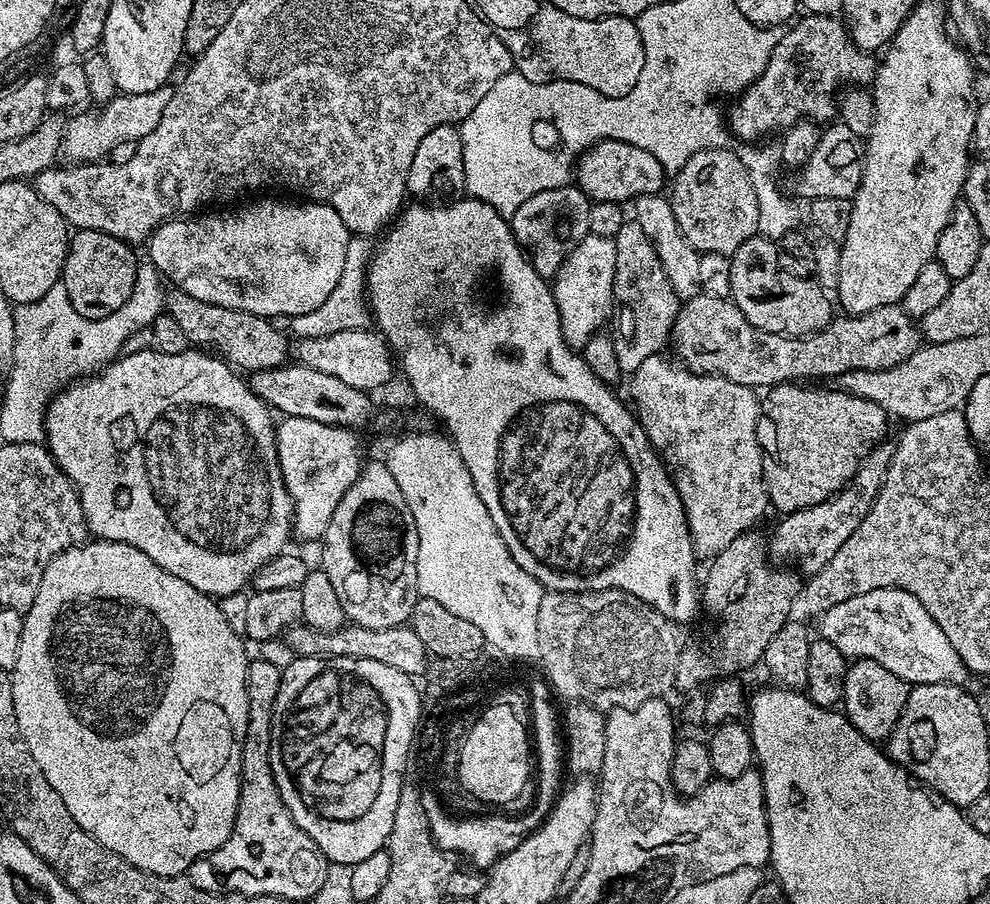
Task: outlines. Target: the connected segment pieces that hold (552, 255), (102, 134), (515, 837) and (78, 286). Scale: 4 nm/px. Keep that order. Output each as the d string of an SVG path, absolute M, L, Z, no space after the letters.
M565 186L554 190L542 190L534 198L526 198L510 218L512 232L531 259L534 270L545 278L555 277L564 258L574 246L590 235L590 206L593 201L579 186Z
M168 86L146 94L130 94L129 96L117 94L109 104L103 105L99 111L96 111L100 113L84 112L88 110L77 111L75 113L77 116L73 120L69 119L64 129L63 155L68 155L72 159L69 161L72 162L100 162L114 150L114 146L118 142L138 141L146 138L146 134L150 134L154 130L154 126L158 126L158 122L162 122L162 114L166 110L166 106L170 106L172 94L173 89Z
M423 789L420 797L436 844L445 851L455 852L461 857L466 856L473 863L471 865L476 868L491 867L505 853L516 848L529 833L529 830L524 827L523 817L520 816L508 818L488 814L484 817L458 819L446 810L435 789Z
M102 230L73 231L68 241L68 253L64 259L62 283L66 286L66 294L70 294L70 302L82 318L101 320L118 306L122 306L130 298L134 288L135 272L138 256L135 256L133 245L114 238Z

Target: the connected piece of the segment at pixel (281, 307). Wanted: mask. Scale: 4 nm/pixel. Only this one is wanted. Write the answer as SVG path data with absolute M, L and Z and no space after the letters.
M292 202L296 204L252 204L249 208L240 208L237 212L224 212L221 216L200 216L204 214L192 214L187 218L173 218L165 220L150 237L152 244L153 261L158 262L160 275L172 282L178 282L178 286L184 292L190 292L194 298L202 298L202 302L210 302L214 306L226 306L234 310L246 310L250 314L273 317L282 316L291 318L294 316L309 314L315 307L329 298L330 292L338 284L342 275L342 266L345 265L347 244L350 233L347 226L338 218L338 214L330 206L315 202Z

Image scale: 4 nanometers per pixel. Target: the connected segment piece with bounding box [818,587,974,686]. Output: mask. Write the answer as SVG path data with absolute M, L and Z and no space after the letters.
M880 587L864 594L846 598L838 606L819 613L819 639L834 642L842 654L852 660L873 660L886 666L890 674L898 674L910 686L918 684L971 685L974 677L958 658L958 650L950 646L942 626L930 618L926 606L901 588Z

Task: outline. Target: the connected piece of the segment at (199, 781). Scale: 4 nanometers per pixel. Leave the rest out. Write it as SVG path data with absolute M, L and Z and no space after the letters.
M93 539L67 548L48 563L38 594L34 594L34 604L24 613L22 647L18 649L18 662L10 672L18 730L30 754L34 754L34 762L38 762L50 786L54 786L62 802L66 802L70 818L106 850L150 874L185 875L195 860L223 846L234 830L240 797L242 746L248 725L246 670L250 656L244 653L241 633L232 629L231 622L216 604L219 603L213 597L194 590L190 582L182 582L182 578L162 570L162 566L142 554L142 550L129 544L115 544L112 540Z

